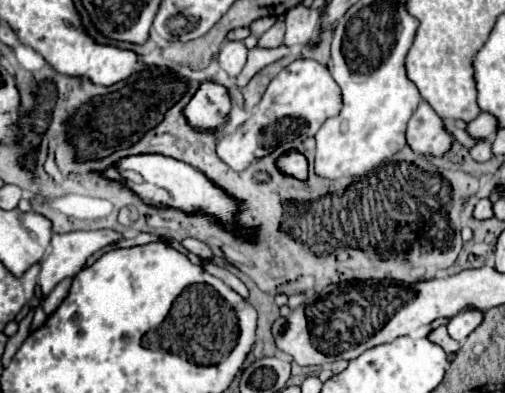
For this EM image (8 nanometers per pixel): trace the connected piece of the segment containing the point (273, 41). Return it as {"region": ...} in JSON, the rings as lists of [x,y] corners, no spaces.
{"region":[[[276,22],[268,32],[264,32],[260,36],[260,48],[276,48],[284,42],[284,32],[286,32],[286,26],[284,22]]]}

